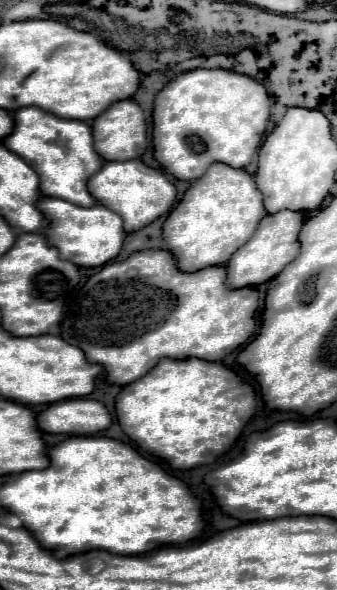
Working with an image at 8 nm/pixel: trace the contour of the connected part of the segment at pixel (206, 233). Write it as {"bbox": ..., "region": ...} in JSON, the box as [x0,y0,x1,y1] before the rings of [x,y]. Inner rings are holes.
{"bbox":[162,163,266,273],"region":[[[214,163],[198,181],[190,185],[182,201],[168,213],[162,225],[162,239],[166,241],[166,249],[174,253],[178,269],[182,269],[184,273],[194,273],[194,269],[204,269],[210,265],[226,265],[232,253],[254,235],[254,229],[258,227],[258,221],[264,215],[266,209],[262,203],[262,193],[258,191],[254,179],[244,169],[232,169],[224,163]]]}

